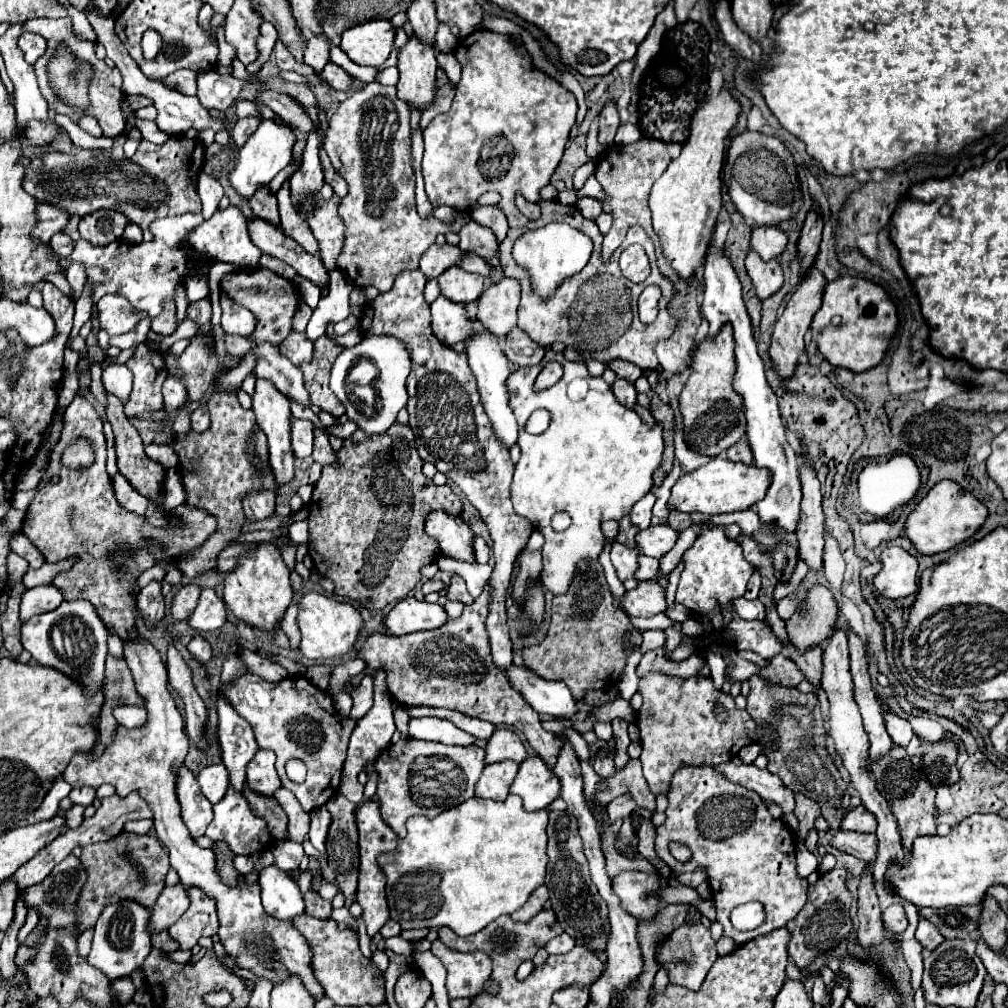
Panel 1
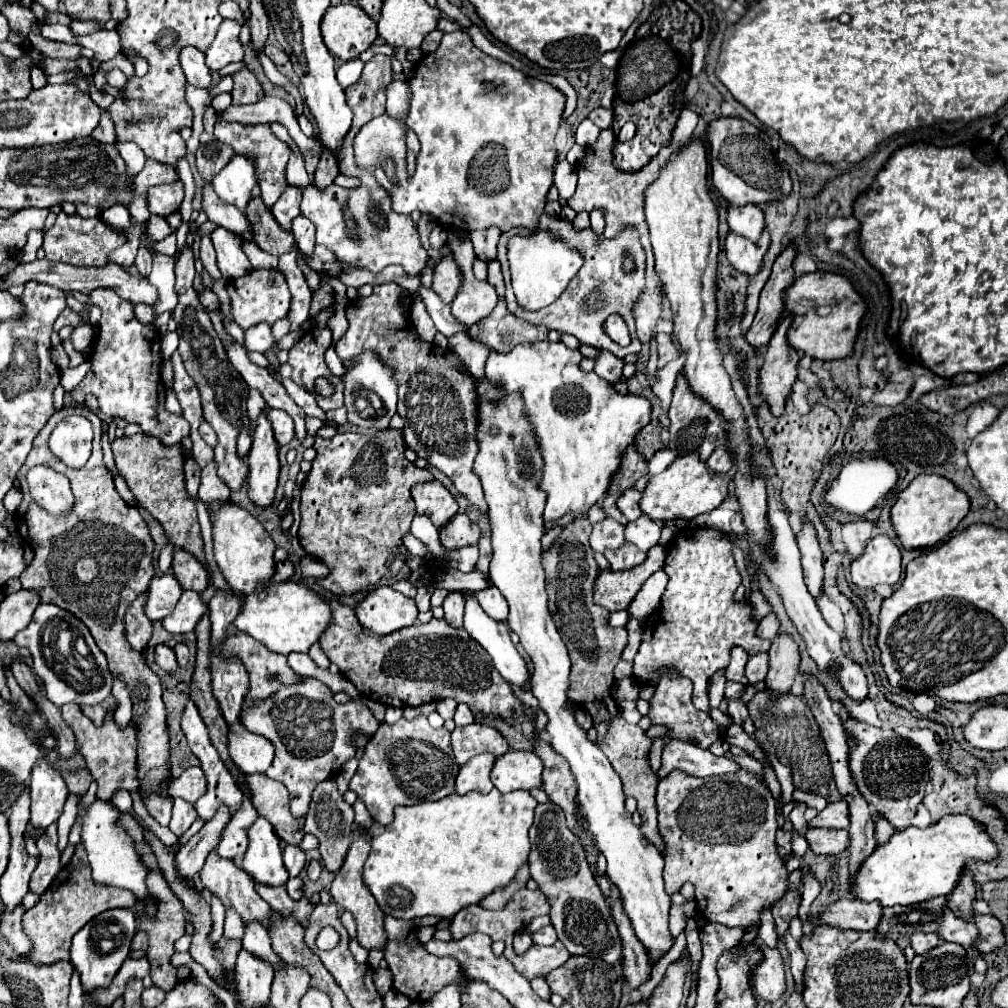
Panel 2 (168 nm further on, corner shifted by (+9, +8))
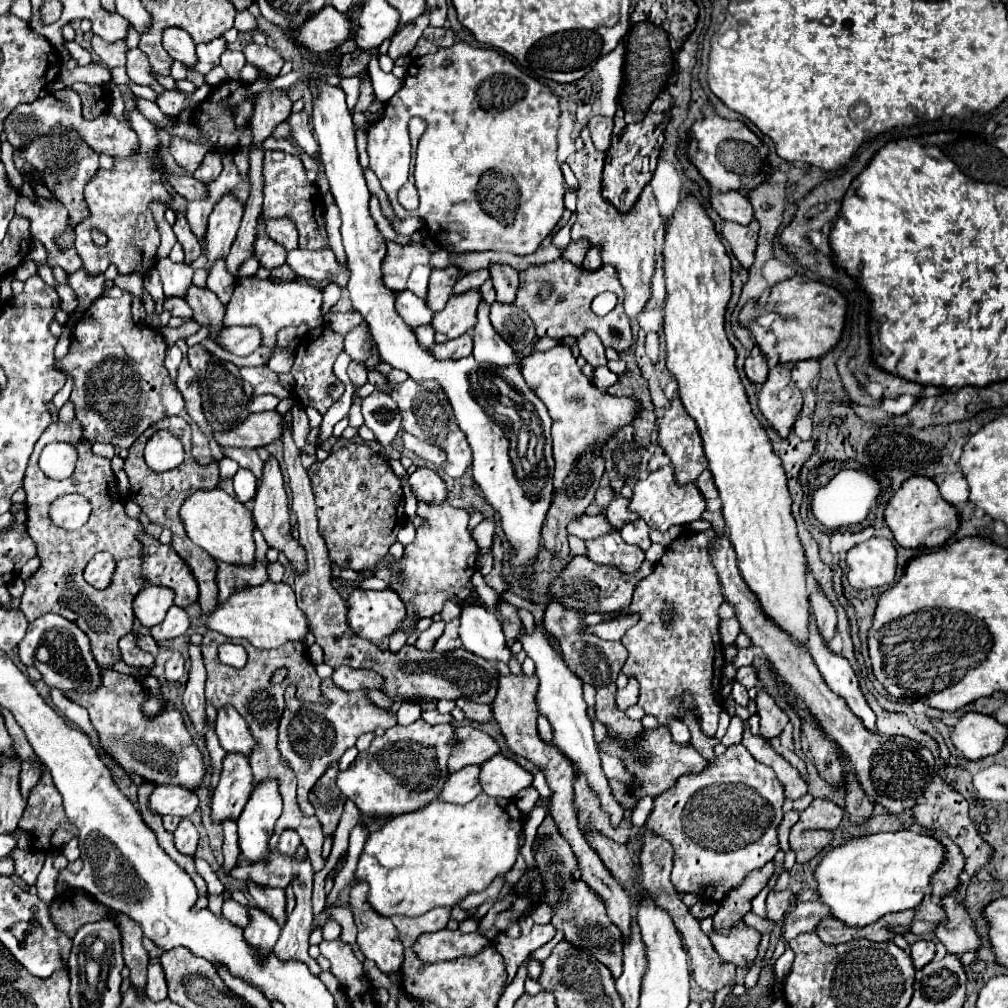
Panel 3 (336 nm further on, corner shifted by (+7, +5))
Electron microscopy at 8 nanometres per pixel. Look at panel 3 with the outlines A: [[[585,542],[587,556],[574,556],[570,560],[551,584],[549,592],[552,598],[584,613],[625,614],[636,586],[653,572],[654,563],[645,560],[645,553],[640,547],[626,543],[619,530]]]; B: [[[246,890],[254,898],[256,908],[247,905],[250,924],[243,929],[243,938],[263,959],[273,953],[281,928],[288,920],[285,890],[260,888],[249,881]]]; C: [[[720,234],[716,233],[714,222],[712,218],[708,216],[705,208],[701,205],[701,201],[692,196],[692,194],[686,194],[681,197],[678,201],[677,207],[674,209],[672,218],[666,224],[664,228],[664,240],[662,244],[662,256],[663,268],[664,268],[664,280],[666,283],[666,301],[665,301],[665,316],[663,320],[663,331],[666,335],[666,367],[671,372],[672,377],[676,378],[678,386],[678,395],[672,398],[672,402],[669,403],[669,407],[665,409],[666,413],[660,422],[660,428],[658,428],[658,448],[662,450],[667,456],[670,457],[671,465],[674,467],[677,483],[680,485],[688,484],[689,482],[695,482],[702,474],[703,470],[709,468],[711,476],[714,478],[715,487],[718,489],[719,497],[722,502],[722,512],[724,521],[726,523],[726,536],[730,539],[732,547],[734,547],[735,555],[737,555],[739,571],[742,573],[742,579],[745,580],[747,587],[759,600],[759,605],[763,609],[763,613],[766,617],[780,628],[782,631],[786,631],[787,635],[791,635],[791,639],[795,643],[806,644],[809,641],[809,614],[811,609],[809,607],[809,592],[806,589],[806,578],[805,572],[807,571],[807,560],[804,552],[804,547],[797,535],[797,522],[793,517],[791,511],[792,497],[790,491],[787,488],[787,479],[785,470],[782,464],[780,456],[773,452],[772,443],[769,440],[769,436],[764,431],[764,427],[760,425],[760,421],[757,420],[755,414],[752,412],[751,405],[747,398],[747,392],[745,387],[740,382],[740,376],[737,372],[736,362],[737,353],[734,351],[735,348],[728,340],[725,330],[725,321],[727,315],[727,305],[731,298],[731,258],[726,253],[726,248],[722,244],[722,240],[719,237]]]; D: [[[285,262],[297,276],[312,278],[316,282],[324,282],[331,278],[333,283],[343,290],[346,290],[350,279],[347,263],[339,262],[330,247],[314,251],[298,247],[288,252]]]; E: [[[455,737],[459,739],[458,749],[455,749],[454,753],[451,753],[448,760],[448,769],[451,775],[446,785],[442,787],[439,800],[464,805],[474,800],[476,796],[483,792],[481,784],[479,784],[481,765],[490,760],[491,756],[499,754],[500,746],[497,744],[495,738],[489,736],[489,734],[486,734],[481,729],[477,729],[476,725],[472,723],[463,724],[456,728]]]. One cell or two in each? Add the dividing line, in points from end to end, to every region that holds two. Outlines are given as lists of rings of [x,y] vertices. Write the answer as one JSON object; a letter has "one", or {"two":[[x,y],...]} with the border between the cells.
{"A":{"two":[[586,556],[595,563],[611,565],[626,573],[636,571],[644,559]]},"B":{"two":[[256,907],[265,911],[280,929]]},"C":{"two":[[678,394],[682,406],[697,424],[702,451],[707,460],[708,467]]},"D":"one","E":{"two":[[480,765],[478,763],[468,764],[451,773]]}}

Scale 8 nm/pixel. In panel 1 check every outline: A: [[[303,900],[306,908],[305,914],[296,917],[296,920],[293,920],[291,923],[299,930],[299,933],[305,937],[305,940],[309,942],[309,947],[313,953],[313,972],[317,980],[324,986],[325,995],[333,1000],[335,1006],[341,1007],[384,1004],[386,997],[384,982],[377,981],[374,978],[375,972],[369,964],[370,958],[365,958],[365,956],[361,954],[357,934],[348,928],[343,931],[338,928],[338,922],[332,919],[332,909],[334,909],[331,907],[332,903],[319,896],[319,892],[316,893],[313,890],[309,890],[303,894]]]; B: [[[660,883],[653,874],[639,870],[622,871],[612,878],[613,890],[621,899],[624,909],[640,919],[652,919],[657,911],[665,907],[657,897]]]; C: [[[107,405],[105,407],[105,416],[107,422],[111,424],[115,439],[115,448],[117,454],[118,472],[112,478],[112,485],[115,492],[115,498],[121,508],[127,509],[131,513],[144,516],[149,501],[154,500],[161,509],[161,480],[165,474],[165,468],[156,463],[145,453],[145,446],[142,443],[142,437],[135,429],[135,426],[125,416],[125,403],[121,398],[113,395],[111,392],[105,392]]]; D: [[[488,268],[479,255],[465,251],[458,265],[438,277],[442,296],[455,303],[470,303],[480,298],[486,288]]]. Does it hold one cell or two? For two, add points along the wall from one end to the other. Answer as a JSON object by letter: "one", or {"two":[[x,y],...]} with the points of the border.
{"A":{"two":[[305,914],[321,919],[331,918]]},"B":"one","C":{"two":[[119,473],[138,492],[150,499]]},"D":{"two":[[457,265],[472,272],[486,277]]}}

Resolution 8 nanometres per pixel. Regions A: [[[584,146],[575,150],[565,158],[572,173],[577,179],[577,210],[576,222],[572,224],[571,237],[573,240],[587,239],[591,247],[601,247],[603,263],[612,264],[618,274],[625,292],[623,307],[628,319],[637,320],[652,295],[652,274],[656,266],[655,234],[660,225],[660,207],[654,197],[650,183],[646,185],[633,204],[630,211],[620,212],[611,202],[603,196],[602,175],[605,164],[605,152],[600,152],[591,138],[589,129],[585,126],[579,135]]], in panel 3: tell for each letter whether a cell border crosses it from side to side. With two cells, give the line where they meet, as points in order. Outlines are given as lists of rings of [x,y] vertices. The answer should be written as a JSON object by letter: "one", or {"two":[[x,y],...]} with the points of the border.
{"A":"one"}

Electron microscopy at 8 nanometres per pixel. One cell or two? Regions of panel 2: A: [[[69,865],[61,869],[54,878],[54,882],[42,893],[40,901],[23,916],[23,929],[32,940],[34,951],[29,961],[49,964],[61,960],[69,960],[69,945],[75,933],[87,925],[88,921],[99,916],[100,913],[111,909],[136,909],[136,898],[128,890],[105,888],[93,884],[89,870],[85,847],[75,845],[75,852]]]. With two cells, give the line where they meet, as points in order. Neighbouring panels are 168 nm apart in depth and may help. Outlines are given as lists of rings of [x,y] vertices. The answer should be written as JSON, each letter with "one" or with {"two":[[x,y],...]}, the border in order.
{"A":"one"}

